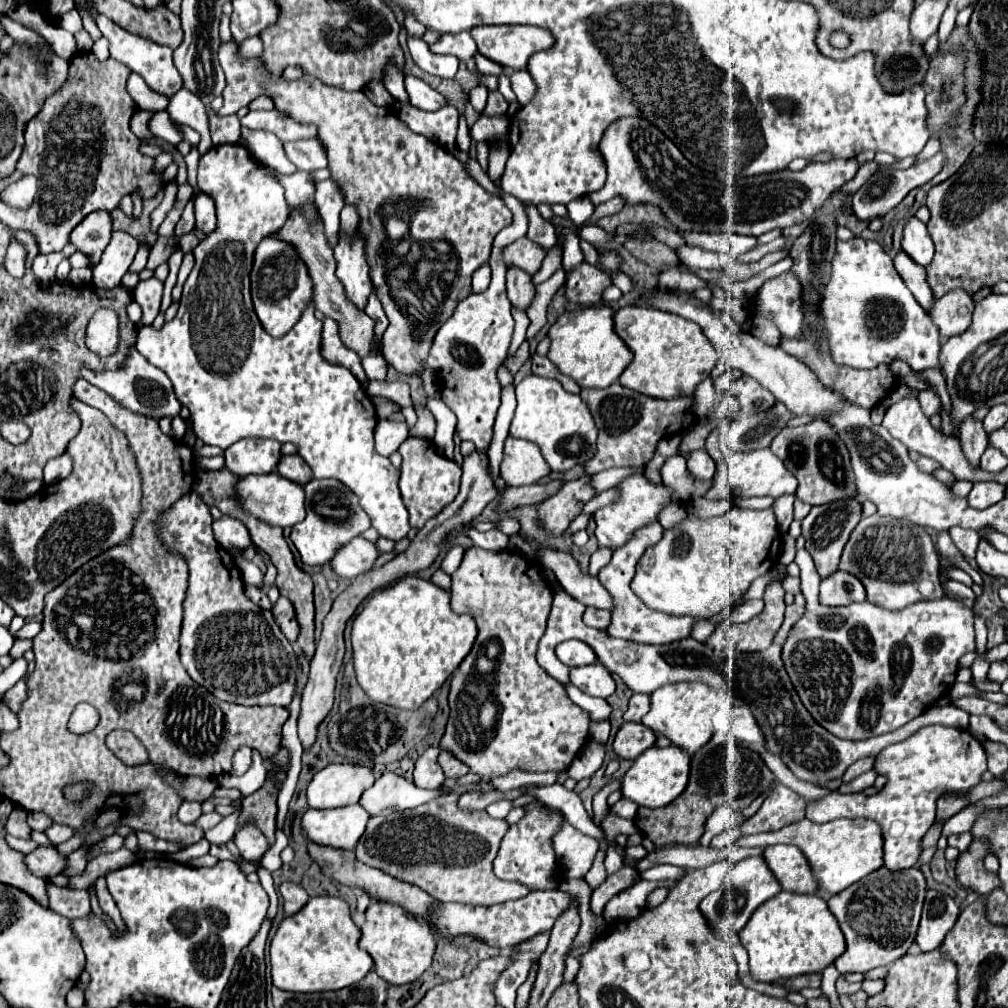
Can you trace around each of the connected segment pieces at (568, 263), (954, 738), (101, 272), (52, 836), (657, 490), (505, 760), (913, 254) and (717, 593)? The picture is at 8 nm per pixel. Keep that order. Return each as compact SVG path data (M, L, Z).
M563 228L563 230L559 230L559 232L561 232L561 234L565 234L563 268L565 268L565 272L569 274L575 266L579 266L579 264L583 264L583 262L585 262L585 256L583 256L583 250L581 250L581 246L579 246L579 238L577 238L571 230Z
M925 726L899 744L887 746L875 760L875 772L889 778L879 794L840 794L836 791L807 804L807 818L823 823L835 818L869 818L881 824L885 840L885 866L889 870L905 870L915 866L921 854L921 840L935 820L935 802L949 790L965 792L987 770L987 754L979 740L967 730L951 726Z
M113 232L109 246L105 248L99 264L93 268L93 284L99 288L115 288L119 286L123 274L129 270L137 252L137 242L127 232Z
M53 824L53 826L49 826L49 828L45 830L45 834L47 834L47 838L49 838L51 846L57 846L57 844L61 844L61 842L69 840L69 838L73 836L73 830L71 830L69 826L59 826L59 824Z
M635 474L635 476L629 476L625 478L621 484L619 484L619 490L621 490L621 498L611 504L611 506L605 506L601 510L595 512L595 536L599 540L599 546L609 546L609 548L619 548L623 546L623 542L627 542L627 538L641 526L649 524L649 522L655 522L657 520L657 514L659 510L673 502L673 496L669 492L669 488L665 484L659 484L659 486L653 486L643 474Z
M471 546L451 578L451 610L471 614L479 634L467 658L453 672L451 716L441 748L451 750L483 780L513 768L529 772L569 768L589 740L589 714L573 704L567 690L535 660L553 594L543 580L541 564L511 550L491 552Z
M911 218L903 232L903 252L917 262L919 266L927 268L933 258L933 240L927 232L927 226L917 218Z
M733 506L723 516L699 518L687 516L669 530L663 530L663 538L645 550L637 564L637 572L631 580L631 590L653 610L667 612L673 616L693 616L693 618L713 618L723 608L733 608L743 594L749 590L749 584L763 576L773 566L771 550L781 546L779 528L775 522L773 510L745 510Z

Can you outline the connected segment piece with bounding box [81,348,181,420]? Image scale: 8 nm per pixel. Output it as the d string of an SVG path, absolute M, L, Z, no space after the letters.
M131 348L131 354L129 354L127 362L123 364L123 368L119 368L115 372L91 372L87 368L83 368L81 372L87 382L91 382L99 390L107 392L123 408L127 408L135 414L143 414L143 416L161 420L163 416L177 416L181 412L181 402L177 400L177 396L173 392L173 384L167 378L167 374L163 370L159 370L157 366L149 364L135 348Z

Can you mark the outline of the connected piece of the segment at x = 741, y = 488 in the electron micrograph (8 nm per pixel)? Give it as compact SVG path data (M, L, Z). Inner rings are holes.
M769 448L753 450L753 452L731 452L727 456L727 466L729 466L729 486L735 496L779 498L783 494L795 494L797 490L797 478L783 466L783 462L779 462L779 458ZM753 462L755 462L755 472L753 472Z

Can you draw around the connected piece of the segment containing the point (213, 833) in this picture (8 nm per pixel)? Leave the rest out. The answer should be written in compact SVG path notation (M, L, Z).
M240 797L235 801L236 811L229 816L226 816L218 825L211 830L205 832L205 840L209 840L209 844L217 844L223 846L234 837L235 830L238 829L238 818L241 811L241 803L244 797Z

